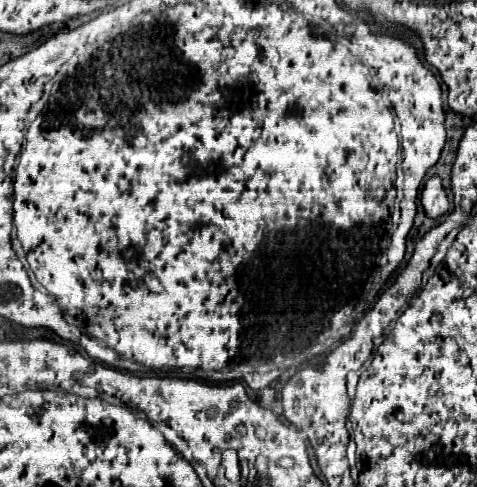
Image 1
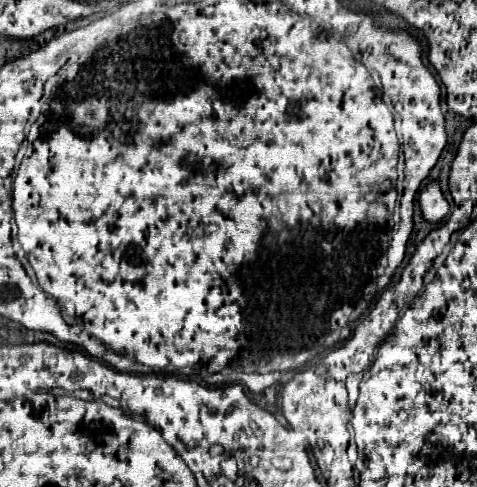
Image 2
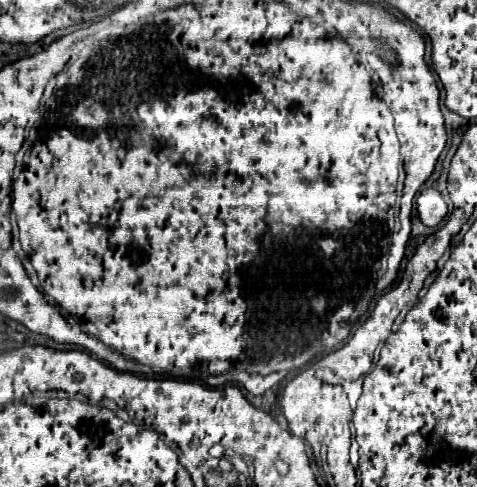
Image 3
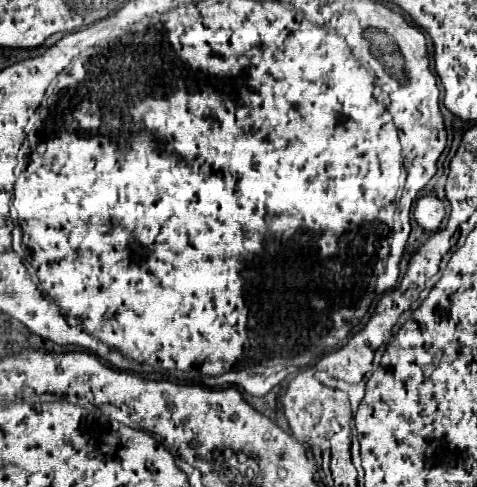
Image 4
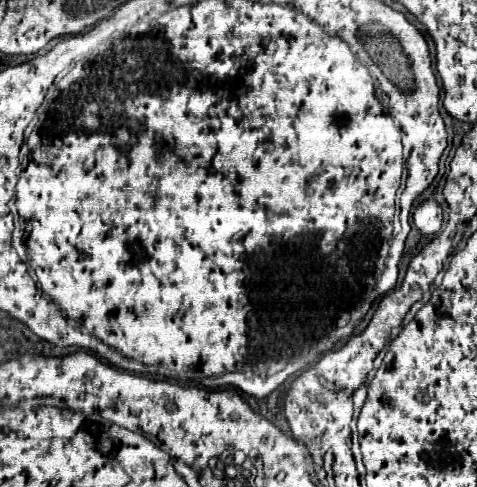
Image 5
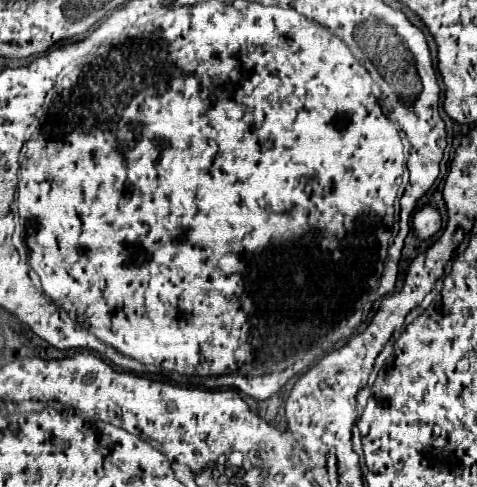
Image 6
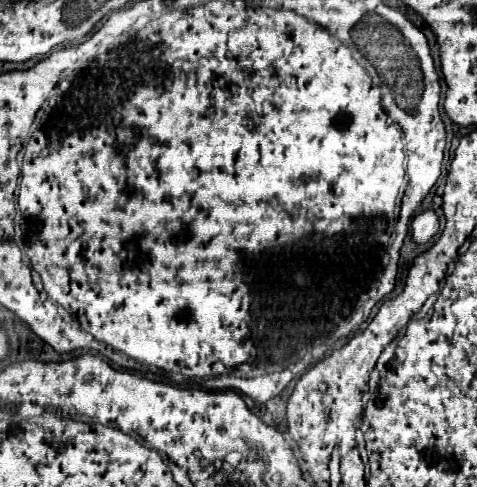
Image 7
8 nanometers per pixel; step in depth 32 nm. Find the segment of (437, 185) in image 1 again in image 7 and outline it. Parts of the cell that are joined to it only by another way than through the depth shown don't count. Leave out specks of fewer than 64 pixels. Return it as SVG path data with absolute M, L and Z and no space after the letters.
M434 210L420 212L410 224L410 236L416 244L428 244L436 232L438 232L438 216L434 214Z

